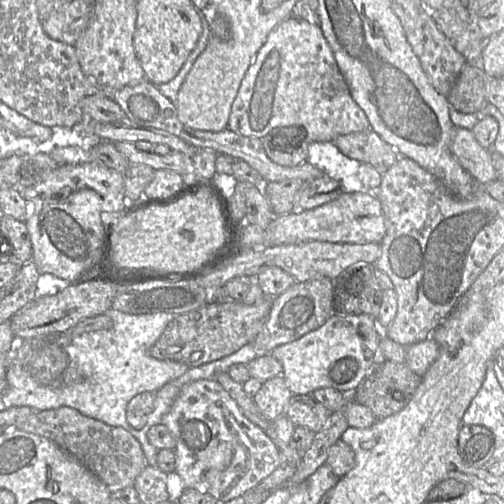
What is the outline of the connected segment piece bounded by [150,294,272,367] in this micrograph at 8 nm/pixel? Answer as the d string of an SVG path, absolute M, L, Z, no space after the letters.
M265 297L260 303L246 305L239 301L204 304L188 313L176 315L165 327L157 341L150 348L150 355L158 360L172 360L197 367L228 356L255 338L263 327L272 306L272 298Z

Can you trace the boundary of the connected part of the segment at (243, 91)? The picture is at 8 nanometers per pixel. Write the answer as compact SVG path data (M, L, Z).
M289 17L273 29L268 35L265 43L260 48L253 61L250 64L241 84L238 93L232 103L227 128L234 133L244 137L257 138L262 140L273 129L281 127L299 127L300 138L306 142L332 142L337 136L346 135L354 132L361 132L370 129L370 124L365 113L352 99L348 86L336 64L333 53L323 36L320 26L311 24L310 22L296 17Z

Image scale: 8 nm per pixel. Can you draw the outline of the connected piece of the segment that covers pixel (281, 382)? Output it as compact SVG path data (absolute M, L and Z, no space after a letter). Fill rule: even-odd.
M283 376L270 378L262 383L253 401L263 416L270 422L285 415L293 394Z

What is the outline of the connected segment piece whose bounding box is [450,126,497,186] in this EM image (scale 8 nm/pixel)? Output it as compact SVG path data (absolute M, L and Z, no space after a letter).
M453 126L450 150L479 185L484 186L497 179L489 150L480 146L471 130Z

